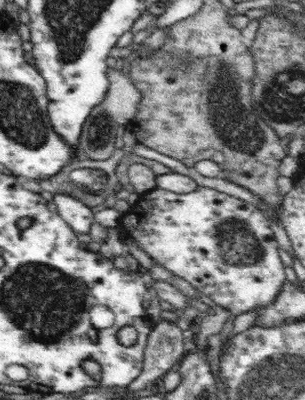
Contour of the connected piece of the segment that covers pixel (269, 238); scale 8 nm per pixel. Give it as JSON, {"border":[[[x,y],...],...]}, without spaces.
{"border":[[[200,187],[195,192],[177,194],[155,188],[143,193],[131,210],[120,218],[119,228],[135,244],[170,273],[187,280],[194,289],[209,296],[219,306],[229,311],[247,312],[253,308],[265,308],[275,302],[286,282],[285,265],[279,257],[279,245],[275,240],[272,223],[252,202],[245,202],[233,195]]]}

